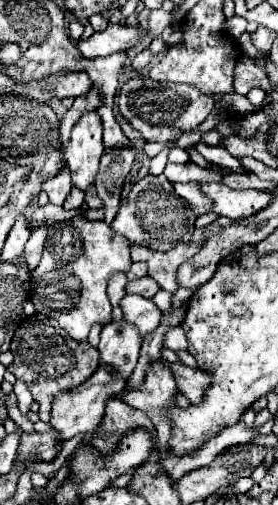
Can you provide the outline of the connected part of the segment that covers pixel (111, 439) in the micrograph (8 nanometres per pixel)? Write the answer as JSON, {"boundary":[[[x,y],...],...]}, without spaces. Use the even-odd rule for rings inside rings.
{"boundary":[[[109,397],[107,399],[107,409],[105,409],[105,417],[103,417],[103,423],[97,431],[97,437],[93,441],[95,449],[109,455],[115,451],[117,443],[121,441],[121,437],[125,435],[125,431],[129,431],[131,427],[147,427],[153,435],[153,439],[157,437],[149,417],[135,409],[135,407],[129,407],[127,403],[123,403],[119,397]]]}

